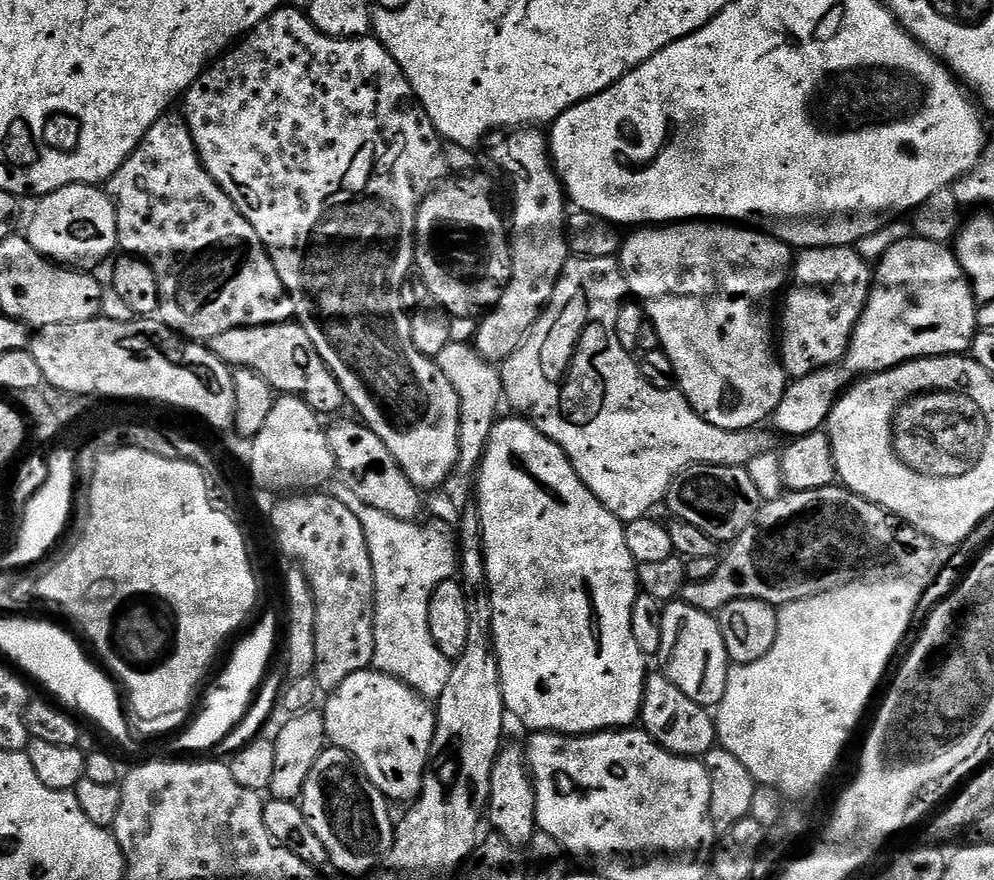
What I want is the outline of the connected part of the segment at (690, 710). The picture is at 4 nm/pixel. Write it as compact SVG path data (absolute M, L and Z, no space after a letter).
M663 671L649 675L644 682L644 705L640 707L643 731L650 733L668 752L675 756L702 758L717 743L716 721L709 709L686 698Z

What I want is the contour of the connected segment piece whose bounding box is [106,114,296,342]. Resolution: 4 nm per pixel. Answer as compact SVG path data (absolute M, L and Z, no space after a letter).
M165 114L160 117L154 126L142 138L142 142L122 162L122 166L106 182L106 191L112 197L112 205L116 208L116 243L121 253L130 256L139 256L146 261L154 270L154 278L158 278L158 294L160 295L159 319L167 328L187 338L192 342L207 342L218 338L225 330L235 328L249 328L250 326L262 326L263 324L286 324L296 315L296 307L286 290L282 286L282 278L274 270L274 262L266 250L264 243L258 238L254 226L250 226L248 219L234 206L234 202L214 182L214 178L204 169L204 163L200 161L200 156L194 146L194 138L190 134L188 125L184 123L179 115Z

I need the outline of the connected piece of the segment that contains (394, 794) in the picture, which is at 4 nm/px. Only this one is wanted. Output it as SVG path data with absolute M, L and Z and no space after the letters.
M375 670L350 674L350 678L346 678L346 682L342 682L342 686L338 686L325 700L328 701L322 704L322 711L331 747L349 752L365 776L370 778L374 787L389 801L415 801L424 788L424 777L429 771L430 757L433 755L432 740L436 736L435 707L398 678Z

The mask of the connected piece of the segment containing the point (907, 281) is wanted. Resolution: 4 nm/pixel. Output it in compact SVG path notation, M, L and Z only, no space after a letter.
M909 238L890 246L875 265L872 289L862 318L856 323L848 353L839 364L789 383L782 402L778 402L770 417L771 423L776 423L775 431L785 432L788 438L821 431L840 393L857 378L897 368L909 360L967 353L978 331L977 307L972 283L948 244Z

